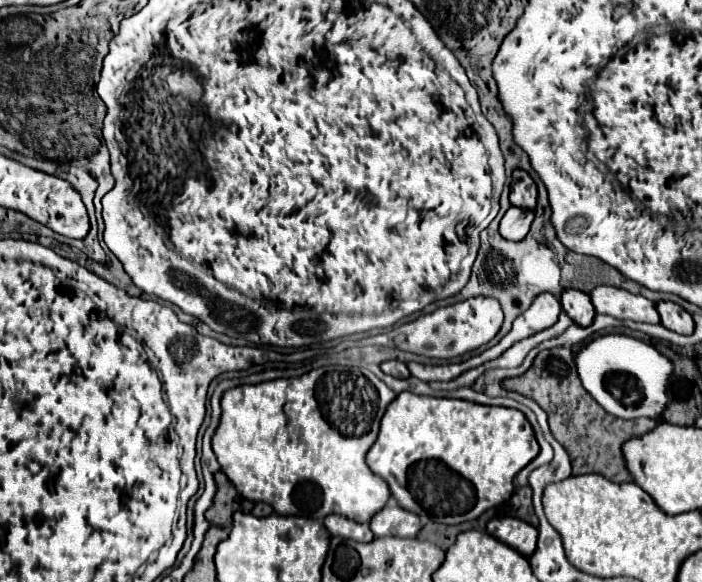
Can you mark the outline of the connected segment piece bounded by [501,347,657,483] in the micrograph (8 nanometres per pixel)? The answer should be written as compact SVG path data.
M555 347L549 351L541 351L531 369L519 377L509 377L507 381L501 381L503 389L507 391L517 391L525 397L531 397L539 407L547 413L549 417L549 427L553 437L567 449L571 465L573 465L573 475L581 473L601 473L603 477L623 483L623 481L633 481L629 475L623 455L621 455L621 445L625 439L631 437L641 437L643 433L651 431L657 421L639 417L639 419L619 419L611 413L607 413L585 389L579 385L579 377L575 373L575 363L573 363L573 353L571 349L565 347Z

